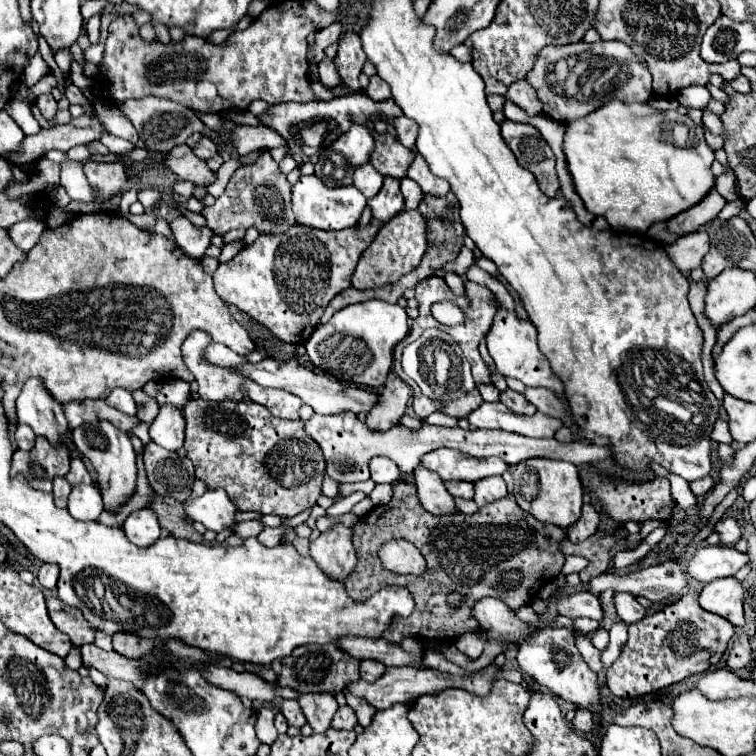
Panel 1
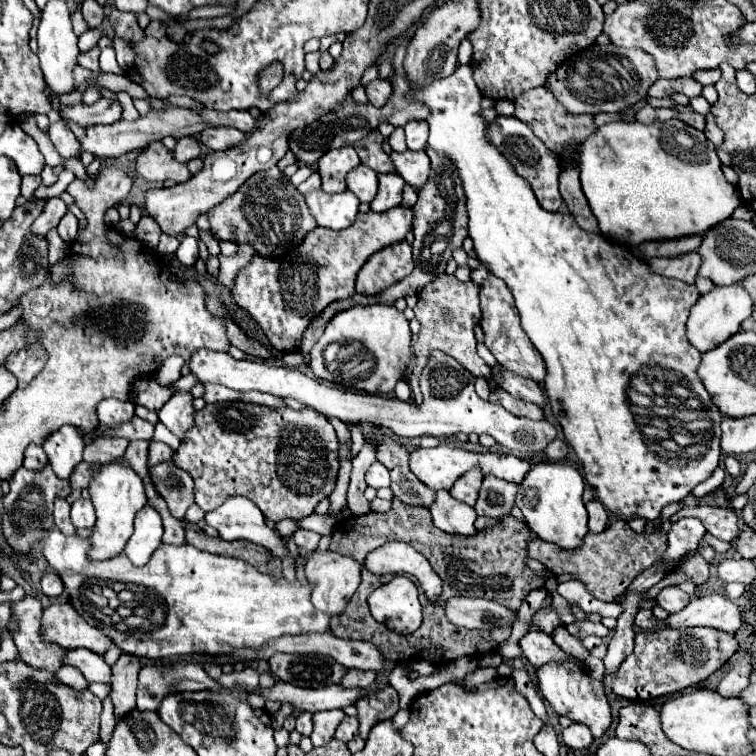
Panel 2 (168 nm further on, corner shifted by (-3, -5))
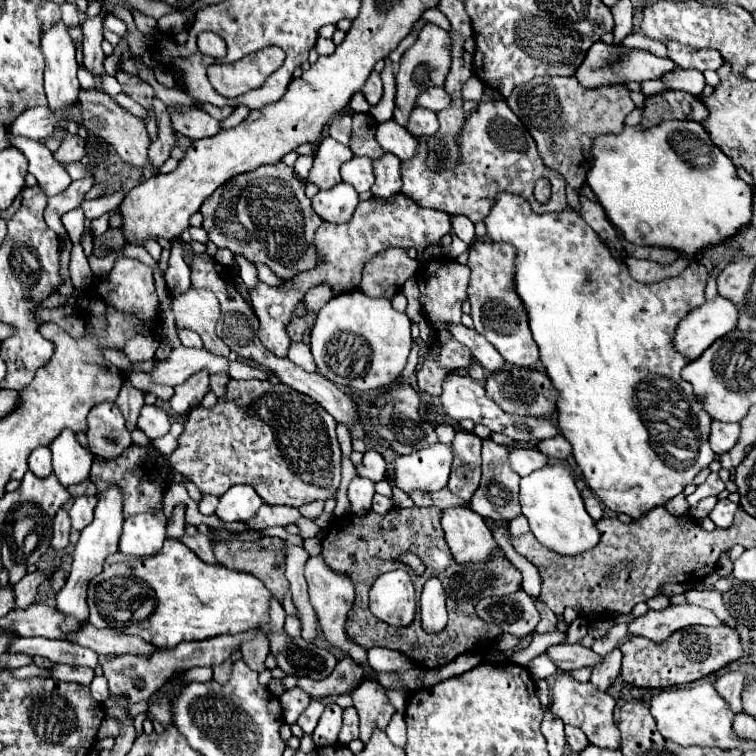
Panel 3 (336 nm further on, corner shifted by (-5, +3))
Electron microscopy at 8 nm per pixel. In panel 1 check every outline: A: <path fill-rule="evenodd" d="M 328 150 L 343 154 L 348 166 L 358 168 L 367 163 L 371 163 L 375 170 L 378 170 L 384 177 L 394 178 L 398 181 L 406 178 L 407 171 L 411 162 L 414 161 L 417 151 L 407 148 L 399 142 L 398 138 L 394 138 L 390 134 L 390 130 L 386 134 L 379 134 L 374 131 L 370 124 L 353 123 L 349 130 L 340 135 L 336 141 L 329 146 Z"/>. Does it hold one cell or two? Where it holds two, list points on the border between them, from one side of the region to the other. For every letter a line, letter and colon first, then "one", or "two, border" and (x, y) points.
A: two, border (372, 128), (371, 133), (374, 147), (369, 156), (369, 162)

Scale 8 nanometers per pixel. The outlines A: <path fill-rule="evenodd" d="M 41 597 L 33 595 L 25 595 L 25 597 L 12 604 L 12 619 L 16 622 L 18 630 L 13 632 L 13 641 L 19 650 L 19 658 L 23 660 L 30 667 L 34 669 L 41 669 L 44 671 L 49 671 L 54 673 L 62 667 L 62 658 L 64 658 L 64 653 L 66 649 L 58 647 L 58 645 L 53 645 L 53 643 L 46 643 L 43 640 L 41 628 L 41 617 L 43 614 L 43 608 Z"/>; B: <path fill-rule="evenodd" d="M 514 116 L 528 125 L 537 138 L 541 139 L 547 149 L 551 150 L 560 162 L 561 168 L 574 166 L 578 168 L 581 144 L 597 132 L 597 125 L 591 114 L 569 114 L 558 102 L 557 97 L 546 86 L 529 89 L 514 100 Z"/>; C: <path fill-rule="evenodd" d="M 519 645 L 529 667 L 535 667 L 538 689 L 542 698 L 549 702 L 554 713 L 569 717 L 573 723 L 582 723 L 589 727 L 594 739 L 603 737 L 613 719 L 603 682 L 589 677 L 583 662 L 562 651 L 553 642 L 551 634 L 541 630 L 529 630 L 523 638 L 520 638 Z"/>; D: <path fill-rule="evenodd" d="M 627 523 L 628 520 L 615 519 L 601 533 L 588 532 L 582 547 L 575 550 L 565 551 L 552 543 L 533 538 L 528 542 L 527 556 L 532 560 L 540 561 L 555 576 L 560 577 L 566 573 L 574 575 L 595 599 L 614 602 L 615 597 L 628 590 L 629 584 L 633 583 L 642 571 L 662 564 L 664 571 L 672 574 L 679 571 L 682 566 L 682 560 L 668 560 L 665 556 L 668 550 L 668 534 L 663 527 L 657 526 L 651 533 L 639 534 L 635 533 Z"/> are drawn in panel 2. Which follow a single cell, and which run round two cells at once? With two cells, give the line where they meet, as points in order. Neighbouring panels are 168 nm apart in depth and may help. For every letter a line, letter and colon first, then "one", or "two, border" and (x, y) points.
A: one
B: one
C: two, border (582, 663), (569, 661), (563, 663), (551, 662), (538, 666), (535, 669)
D: one

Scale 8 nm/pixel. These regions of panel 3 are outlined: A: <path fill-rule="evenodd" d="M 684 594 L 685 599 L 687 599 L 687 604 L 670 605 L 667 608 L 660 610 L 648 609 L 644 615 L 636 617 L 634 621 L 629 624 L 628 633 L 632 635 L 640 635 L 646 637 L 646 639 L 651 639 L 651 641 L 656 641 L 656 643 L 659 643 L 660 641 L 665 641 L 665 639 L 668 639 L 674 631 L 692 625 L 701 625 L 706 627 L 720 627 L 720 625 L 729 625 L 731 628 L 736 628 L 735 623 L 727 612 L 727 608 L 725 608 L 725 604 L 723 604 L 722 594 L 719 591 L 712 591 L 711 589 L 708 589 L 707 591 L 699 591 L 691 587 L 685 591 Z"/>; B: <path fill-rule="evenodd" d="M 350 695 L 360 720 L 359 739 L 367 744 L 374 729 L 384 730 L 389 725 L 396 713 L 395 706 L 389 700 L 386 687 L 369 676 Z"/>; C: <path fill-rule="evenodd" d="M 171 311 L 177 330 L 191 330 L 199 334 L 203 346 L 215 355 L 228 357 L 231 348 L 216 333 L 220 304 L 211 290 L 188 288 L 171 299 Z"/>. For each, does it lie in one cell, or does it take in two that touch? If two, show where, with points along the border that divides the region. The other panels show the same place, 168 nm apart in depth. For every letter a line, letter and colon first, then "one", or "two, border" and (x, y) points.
A: two, border (687, 604), (708, 608), (724, 624)
B: one
C: one

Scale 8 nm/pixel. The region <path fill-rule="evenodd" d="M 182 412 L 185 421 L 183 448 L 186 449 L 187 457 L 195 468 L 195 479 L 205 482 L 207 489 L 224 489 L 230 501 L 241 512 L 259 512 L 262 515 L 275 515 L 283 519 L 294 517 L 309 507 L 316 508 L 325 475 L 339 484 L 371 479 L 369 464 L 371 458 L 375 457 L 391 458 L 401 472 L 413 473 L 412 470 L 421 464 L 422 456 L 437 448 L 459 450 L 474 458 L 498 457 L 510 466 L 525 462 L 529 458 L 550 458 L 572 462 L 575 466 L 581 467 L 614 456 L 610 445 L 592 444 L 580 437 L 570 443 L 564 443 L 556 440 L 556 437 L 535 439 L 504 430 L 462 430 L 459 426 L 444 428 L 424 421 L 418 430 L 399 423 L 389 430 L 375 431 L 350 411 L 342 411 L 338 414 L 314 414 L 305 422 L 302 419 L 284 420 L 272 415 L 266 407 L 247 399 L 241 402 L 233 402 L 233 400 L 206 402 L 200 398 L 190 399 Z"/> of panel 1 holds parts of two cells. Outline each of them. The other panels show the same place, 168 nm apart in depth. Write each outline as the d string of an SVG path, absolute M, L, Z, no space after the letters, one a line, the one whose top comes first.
M190 399L182 412L185 421L183 448L195 468L195 479L205 482L207 489L224 489L230 501L241 512L259 512L285 519L294 517L309 507L316 508L326 475L326 462L317 442L304 431L302 419L278 418L266 407L247 399L241 402Z
M342 411L338 414L314 414L312 418L303 422L303 429L314 442L317 442L322 451L326 462L326 475L339 484L371 479L369 464L371 458L375 457L391 458L401 472L413 473L412 470L421 464L422 456L437 448L459 450L474 458L498 457L510 466L525 462L529 458L550 458L572 462L575 466L581 467L581 465L600 462L614 456L610 445L592 444L580 437L570 443L564 443L556 440L556 437L535 439L504 430L462 430L459 426L444 428L444 426L433 426L424 421L418 430L407 428L399 423L398 426L389 430L375 431L350 411Z

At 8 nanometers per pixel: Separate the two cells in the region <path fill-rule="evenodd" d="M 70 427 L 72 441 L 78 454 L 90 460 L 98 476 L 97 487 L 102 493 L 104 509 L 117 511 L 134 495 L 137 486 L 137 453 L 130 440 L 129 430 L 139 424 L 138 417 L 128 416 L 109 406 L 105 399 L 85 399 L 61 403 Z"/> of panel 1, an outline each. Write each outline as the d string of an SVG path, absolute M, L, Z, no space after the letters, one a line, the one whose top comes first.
M85 399L85 401L71 401L61 403L70 430L81 424L105 419L118 426L119 430L129 433L134 425L139 424L138 417L128 416L109 406L105 399Z
M105 419L81 424L78 428L70 430L75 450L90 460L98 476L97 487L102 493L104 509L117 511L134 495L137 486L137 453L134 450L130 435L118 429L118 426Z

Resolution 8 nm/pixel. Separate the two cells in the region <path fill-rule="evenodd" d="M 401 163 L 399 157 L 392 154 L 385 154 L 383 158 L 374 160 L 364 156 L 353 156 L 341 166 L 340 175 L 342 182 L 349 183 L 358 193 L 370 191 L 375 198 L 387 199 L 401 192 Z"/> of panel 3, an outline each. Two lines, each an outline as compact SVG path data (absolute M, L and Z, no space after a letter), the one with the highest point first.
M392 154L373 160L375 183L370 190L372 196L387 199L401 192L401 163L399 157Z
M353 156L341 166L342 182L349 183L358 193L370 191L375 183L373 160L364 156Z

